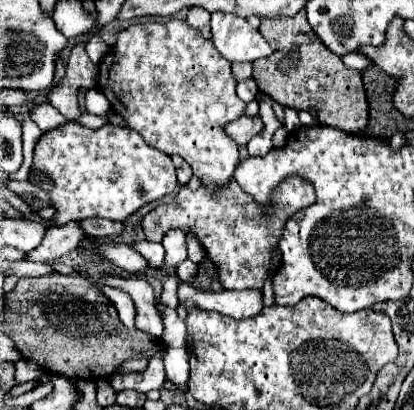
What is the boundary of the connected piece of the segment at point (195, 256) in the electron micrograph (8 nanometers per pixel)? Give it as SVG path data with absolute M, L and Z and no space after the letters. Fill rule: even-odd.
M187 235L187 249L189 249L189 259L191 261L195 261L195 263L201 263L203 261L203 247L201 247L201 243L197 241L197 237L195 235Z

